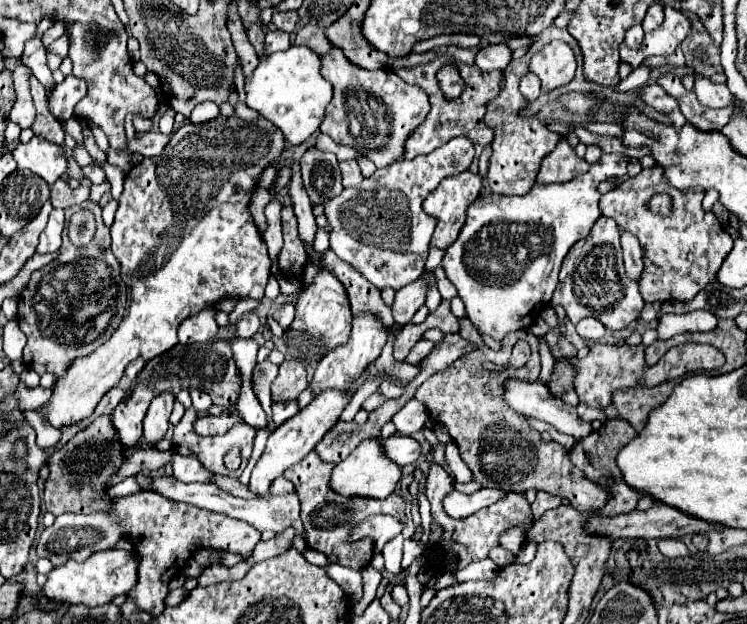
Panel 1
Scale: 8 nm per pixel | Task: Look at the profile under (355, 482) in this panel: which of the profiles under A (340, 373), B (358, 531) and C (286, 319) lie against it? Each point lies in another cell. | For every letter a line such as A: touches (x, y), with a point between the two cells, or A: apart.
A: apart
B: apart
C: apart

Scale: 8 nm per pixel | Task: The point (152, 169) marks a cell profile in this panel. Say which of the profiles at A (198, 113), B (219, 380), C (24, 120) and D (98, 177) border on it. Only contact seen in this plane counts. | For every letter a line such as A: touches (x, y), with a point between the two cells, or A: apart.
A: touches (202, 122)
B: touches (162, 353)
C: apart
D: apart

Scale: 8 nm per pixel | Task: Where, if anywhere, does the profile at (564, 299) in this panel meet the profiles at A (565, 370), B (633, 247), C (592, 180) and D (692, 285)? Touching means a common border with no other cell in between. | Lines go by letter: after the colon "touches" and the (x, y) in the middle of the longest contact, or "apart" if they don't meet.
A: apart
B: touches (623, 259)
C: touches (566, 255)
D: touches (613, 219)

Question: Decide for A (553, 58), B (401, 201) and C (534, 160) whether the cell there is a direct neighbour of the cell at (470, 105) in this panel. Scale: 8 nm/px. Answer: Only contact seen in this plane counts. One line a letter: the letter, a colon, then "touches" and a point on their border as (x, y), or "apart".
A: apart
B: touches (442, 145)
C: touches (485, 118)

